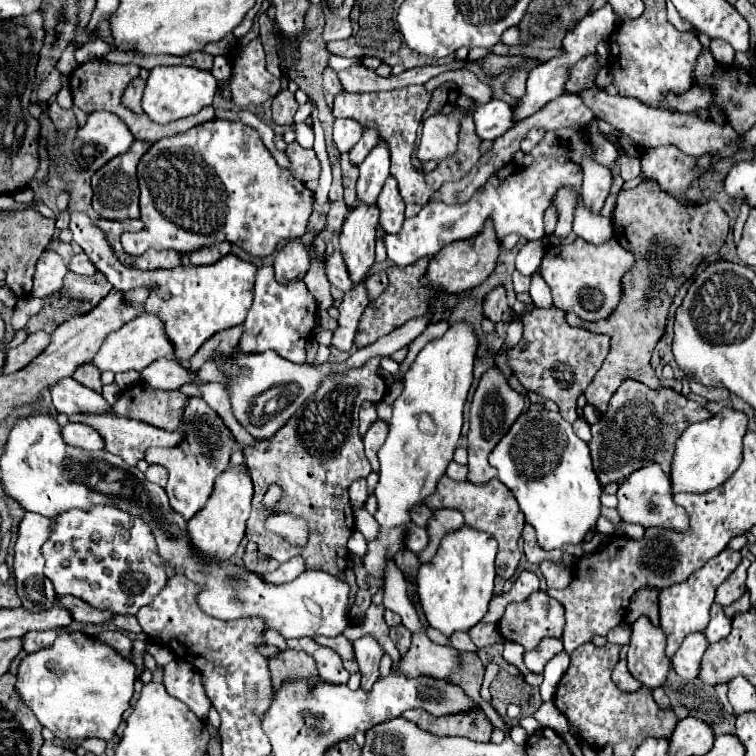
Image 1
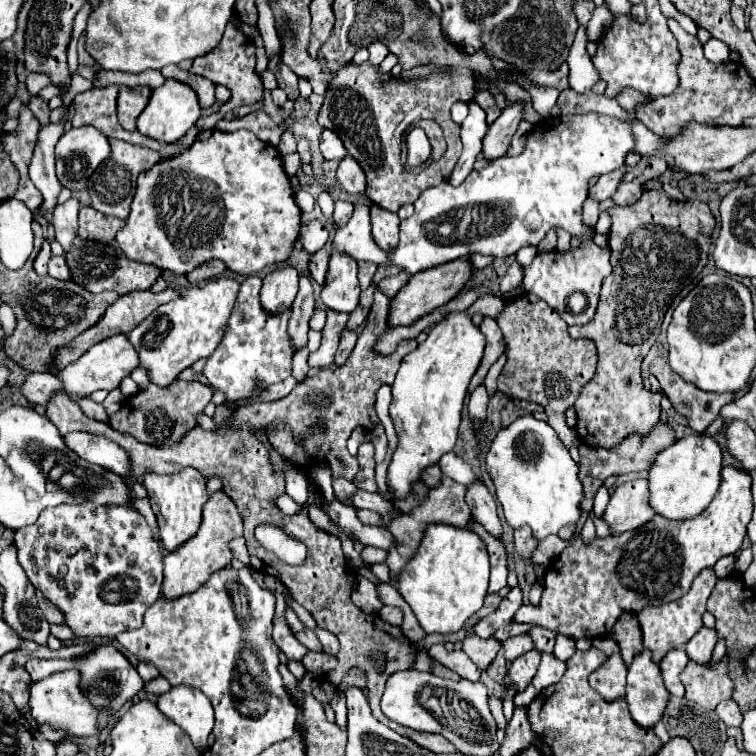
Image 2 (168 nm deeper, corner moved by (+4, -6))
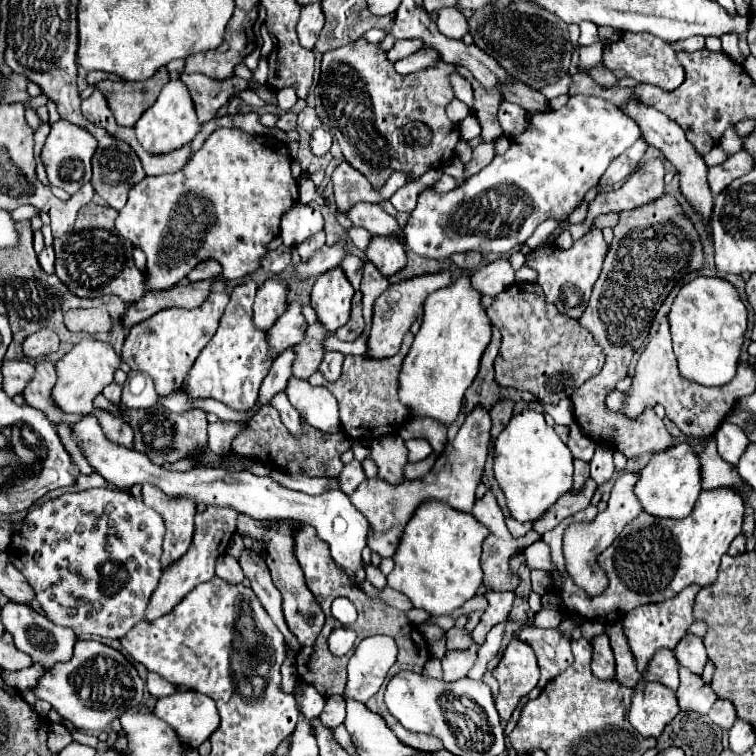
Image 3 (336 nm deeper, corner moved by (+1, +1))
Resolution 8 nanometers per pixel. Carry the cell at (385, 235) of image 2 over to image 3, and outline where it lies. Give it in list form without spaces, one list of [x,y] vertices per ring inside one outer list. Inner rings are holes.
[[[373,235],[369,245],[367,245],[365,255],[385,277],[397,273],[407,261],[405,245],[403,245],[403,239],[399,235],[395,235],[395,237]]]

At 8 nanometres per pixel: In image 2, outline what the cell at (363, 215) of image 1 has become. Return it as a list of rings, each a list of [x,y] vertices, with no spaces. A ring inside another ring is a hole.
[[[332,254],[326,282],[322,288],[322,304],[334,312],[352,312],[358,306],[358,264],[344,254]]]

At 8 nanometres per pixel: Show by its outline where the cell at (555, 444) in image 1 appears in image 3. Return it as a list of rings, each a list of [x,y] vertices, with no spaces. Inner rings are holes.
[[[523,409],[513,415],[495,439],[495,479],[505,493],[507,507],[517,521],[535,521],[573,487],[573,455],[559,435],[545,423],[543,413]]]

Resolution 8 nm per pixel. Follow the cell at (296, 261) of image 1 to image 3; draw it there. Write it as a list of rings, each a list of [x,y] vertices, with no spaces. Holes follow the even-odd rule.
[[[267,279],[259,289],[253,305],[253,321],[259,329],[271,329],[273,323],[287,311],[289,283],[285,279]]]

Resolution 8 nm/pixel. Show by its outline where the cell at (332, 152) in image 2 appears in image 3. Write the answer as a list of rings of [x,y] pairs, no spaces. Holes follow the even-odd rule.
[[[315,129],[311,135],[311,149],[313,155],[325,155],[331,149],[333,143],[333,135],[327,133],[325,129]]]

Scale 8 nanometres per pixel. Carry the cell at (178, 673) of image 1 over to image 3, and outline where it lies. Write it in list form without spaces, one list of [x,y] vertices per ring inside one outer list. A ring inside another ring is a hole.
[[[177,691],[157,701],[155,715],[169,723],[187,747],[197,749],[219,727],[215,701],[199,691]]]

